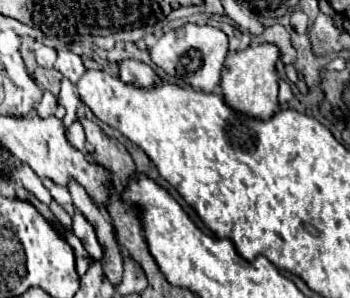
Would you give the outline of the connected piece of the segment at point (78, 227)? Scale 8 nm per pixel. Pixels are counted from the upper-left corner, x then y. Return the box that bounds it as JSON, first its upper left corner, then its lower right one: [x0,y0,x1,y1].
[73,211,103,261]

